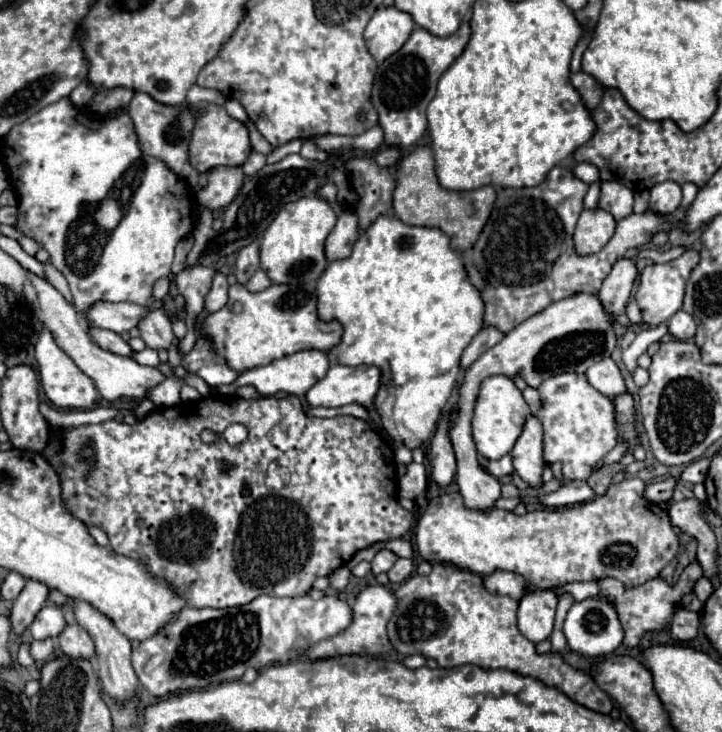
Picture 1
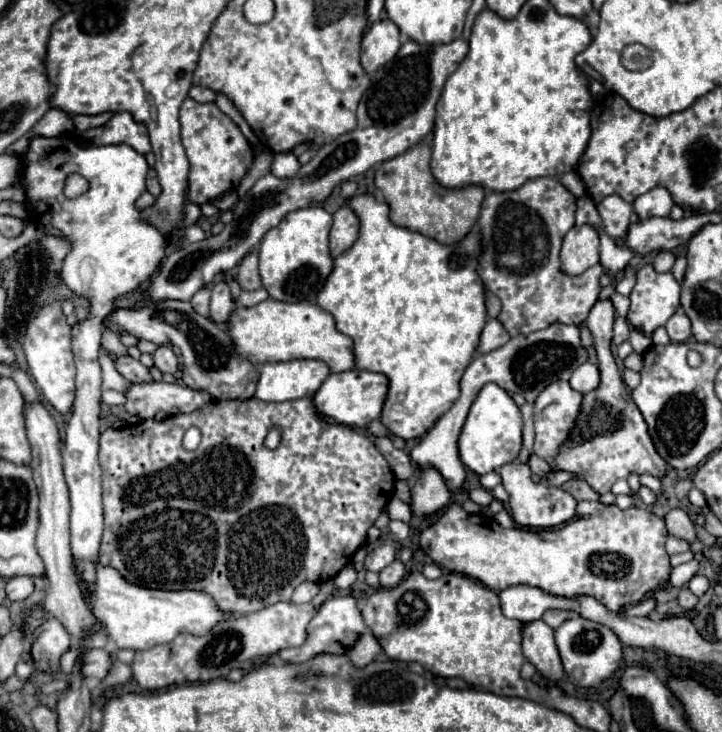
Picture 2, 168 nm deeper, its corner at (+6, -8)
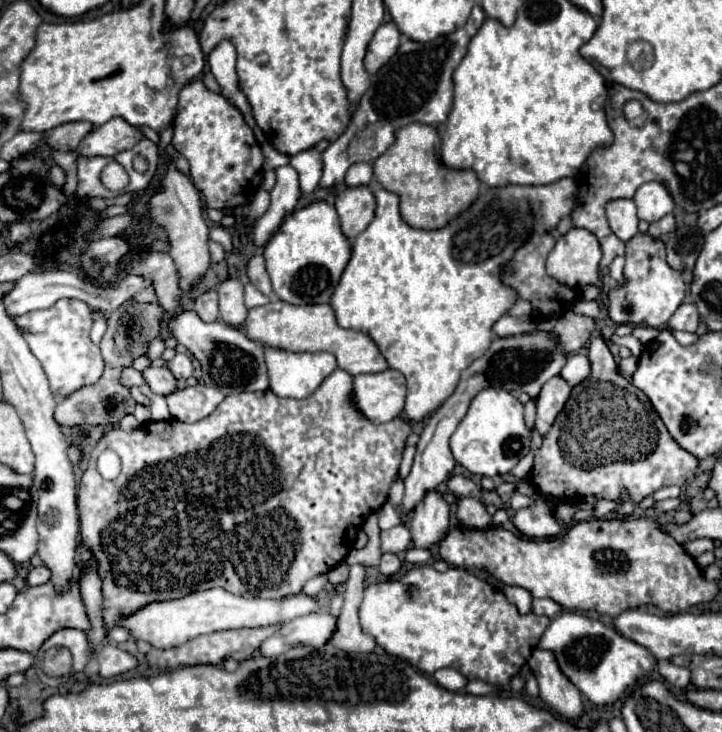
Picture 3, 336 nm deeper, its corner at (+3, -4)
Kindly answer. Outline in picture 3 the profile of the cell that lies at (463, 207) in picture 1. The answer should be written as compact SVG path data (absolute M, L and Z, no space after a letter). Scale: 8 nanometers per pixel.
M410 123L396 131L394 145L374 163L374 179L386 191L396 193L400 197L402 219L418 229L446 227L478 199L480 191L480 181L474 171L446 169L442 161L438 161L438 143L438 131L432 125Z

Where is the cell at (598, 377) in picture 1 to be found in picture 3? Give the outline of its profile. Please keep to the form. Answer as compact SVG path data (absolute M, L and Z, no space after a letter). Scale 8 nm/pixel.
M572 353L560 375L562 375L562 379L566 383L570 383L570 387L576 387L578 383L582 383L590 375L590 361L588 361L588 357L580 355L580 353Z

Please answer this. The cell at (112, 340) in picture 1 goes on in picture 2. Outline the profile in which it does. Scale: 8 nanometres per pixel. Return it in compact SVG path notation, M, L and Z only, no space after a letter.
M119 357L115 361L115 367L125 379L129 379L133 383L151 383L153 381L149 369L145 365L141 365L141 361L135 361L133 357Z

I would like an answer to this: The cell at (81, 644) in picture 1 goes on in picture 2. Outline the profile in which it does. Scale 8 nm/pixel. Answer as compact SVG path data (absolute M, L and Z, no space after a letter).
M89 649L81 657L81 671L85 677L95 677L95 679L105 679L111 669L111 655L107 649Z

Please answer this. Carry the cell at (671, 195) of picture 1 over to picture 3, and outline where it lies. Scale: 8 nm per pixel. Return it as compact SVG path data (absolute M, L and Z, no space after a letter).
M644 183L632 197L638 207L638 217L652 223L674 211L674 201L662 183Z

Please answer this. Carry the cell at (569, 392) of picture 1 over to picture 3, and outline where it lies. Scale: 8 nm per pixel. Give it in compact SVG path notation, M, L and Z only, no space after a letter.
M554 377L550 379L538 399L536 399L536 405L538 405L538 415L536 415L536 431L544 437L550 427L554 425L556 417L560 415L560 411L564 409L566 401L570 399L570 393L572 393L572 387L562 379L562 377Z

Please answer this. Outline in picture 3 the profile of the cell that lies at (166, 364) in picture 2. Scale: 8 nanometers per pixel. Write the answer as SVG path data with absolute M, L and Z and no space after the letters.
M176 353L170 361L168 361L168 369L170 369L170 373L176 377L176 379L180 379L180 377L190 377L192 375L192 361L188 359L188 355L184 355L184 353Z

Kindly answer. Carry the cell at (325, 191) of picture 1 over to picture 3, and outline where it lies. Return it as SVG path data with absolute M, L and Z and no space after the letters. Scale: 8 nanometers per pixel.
M354 163L354 167L350 167L350 171L346 173L344 183L348 187L370 185L372 183L372 165L370 163Z

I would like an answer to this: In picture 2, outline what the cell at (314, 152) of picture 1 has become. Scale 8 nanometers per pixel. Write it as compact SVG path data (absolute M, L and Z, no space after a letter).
M273 153L273 167L271 173L279 175L279 179L291 179L291 175L297 175L299 161L293 153Z

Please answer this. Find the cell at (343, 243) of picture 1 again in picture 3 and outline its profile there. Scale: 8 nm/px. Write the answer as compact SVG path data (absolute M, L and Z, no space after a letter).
M368 185L360 187L348 187L336 197L336 211L340 215L342 233L352 241L356 235L360 235L370 219L374 217L374 195Z

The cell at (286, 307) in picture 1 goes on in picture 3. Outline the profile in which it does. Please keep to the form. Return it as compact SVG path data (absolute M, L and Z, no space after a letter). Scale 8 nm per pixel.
M270 301L268 305L254 307L248 311L248 317L244 321L244 333L248 339L258 341L266 347L274 349L284 349L284 351L308 351L308 353L318 353L318 351L328 351L336 357L338 367L348 371L350 375L360 375L360 373L378 373L388 369L384 357L380 355L378 347L374 341L358 331L342 329L336 323L336 315L328 303L322 305L290 305L284 301Z

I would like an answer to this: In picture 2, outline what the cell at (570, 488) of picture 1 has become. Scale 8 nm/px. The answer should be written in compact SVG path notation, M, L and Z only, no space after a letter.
M509 463L499 469L499 475L503 479L503 487L509 493L509 509L511 517L517 525L521 527L531 527L531 529L551 529L559 527L575 517L575 505L577 501L565 493L561 487L547 487L547 485L535 485L531 481L531 469L529 465L523 463Z

